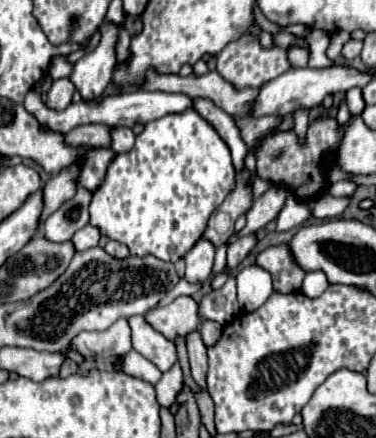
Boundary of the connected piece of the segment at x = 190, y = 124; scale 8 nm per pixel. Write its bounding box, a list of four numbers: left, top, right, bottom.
[90,110,236,262]

